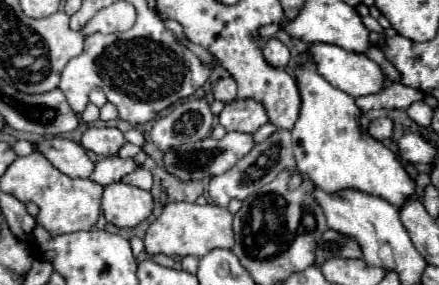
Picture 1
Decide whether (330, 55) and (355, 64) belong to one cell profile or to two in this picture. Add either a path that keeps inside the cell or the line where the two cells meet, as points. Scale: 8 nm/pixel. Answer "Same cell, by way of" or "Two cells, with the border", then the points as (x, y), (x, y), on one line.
Same cell, by way of (338, 57), (347, 64)

